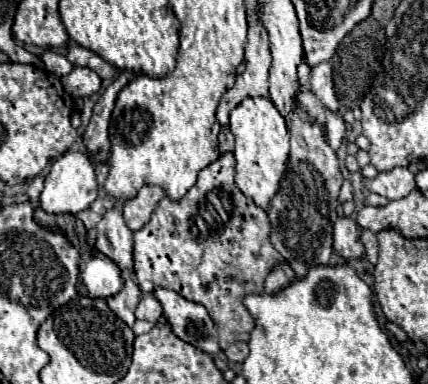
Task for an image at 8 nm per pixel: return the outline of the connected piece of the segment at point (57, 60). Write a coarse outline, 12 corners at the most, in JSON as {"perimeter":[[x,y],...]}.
{"perimeter":[[47,50],[41,56],[45,69],[58,77],[73,65],[65,56]]}

